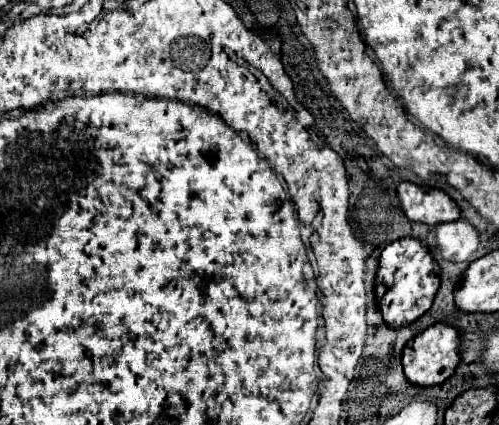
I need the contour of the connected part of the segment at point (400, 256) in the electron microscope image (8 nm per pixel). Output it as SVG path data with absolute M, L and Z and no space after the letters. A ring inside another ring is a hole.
M402 238L388 244L382 250L374 282L376 286L384 286L384 294L378 300L378 310L384 322L390 328L404 328L430 308L434 300L434 292L438 290L438 284L440 284L440 268L430 256L424 242L414 238Z

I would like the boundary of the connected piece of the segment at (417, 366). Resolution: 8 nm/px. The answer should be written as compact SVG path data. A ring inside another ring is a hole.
M434 324L426 328L422 334L414 336L404 346L404 352L402 352L402 366L404 366L406 380L414 386L436 386L436 384L442 384L446 378L450 378L460 362L458 340L460 340L460 334L446 324Z

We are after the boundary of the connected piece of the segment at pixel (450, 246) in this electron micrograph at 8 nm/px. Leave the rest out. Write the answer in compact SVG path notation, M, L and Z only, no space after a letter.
M464 220L436 226L436 244L448 262L464 262L478 248L478 230Z

